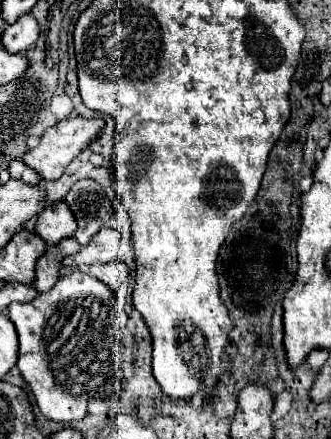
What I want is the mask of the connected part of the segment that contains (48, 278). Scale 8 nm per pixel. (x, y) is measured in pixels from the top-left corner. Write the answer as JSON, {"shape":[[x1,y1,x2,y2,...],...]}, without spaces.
{"shape":[[69,237,69,239,63,239,61,243,57,245,51,245,37,261,37,277,35,277,35,283,33,287,39,291,39,293,45,293,49,291,57,279,59,279,59,263,67,257,67,255,75,255,77,251,81,249,81,245,77,243,75,237]]}

